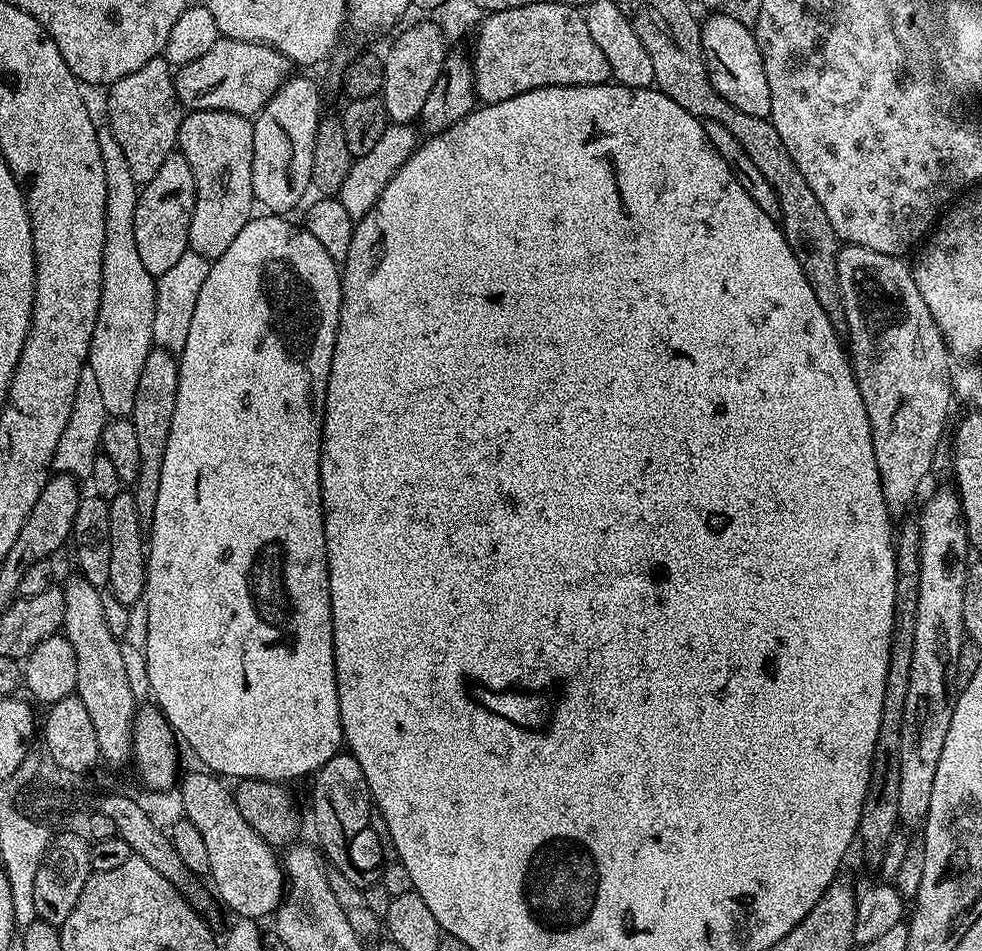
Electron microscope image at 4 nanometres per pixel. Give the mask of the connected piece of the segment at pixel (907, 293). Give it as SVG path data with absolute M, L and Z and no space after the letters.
M844 244L838 254L838 282L848 327L846 351L866 406L866 418L870 418L874 462L878 466L882 494L889 513L896 518L905 515L903 512L911 506L920 483L927 478L932 459L936 456L936 447L948 424L948 411L952 408L952 368L948 365L948 344L930 314L930 306L926 306L922 299L911 267L904 262L899 256L878 254L878 250L866 250L866 246L857 244Z

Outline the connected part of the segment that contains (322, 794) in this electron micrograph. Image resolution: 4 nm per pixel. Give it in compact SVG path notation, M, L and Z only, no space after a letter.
M337 754L331 756L317 770L312 782L312 824L316 827L317 838L320 839L319 851L326 857L331 867L346 874L346 878L350 878L350 882L354 882L359 888L365 889L377 883L377 869L355 868L352 865L352 856L348 853L352 839L363 828L369 827L374 811L372 792L366 786L362 766L358 766L358 762L351 754Z

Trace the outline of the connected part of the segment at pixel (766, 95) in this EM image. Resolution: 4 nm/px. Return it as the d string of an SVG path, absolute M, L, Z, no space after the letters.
M720 14L709 15L712 17L708 21L706 19L703 21L700 30L706 70L714 90L718 90L718 94L722 94L722 98L726 98L726 102L730 102L738 110L742 110L742 114L754 114L765 118L771 117L770 82L766 82L766 66L762 62L762 54L758 50L755 31L742 26L742 22L738 22L731 14L716 15Z

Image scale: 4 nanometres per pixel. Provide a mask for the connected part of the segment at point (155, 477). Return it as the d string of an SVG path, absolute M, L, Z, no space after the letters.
M153 347L138 378L138 394L134 394L134 410L130 419L138 437L140 465L131 493L142 518L150 518L158 502L158 482L162 478L162 458L166 458L166 438L170 438L170 418L174 418L174 402L178 402L179 369L180 365L173 353Z

